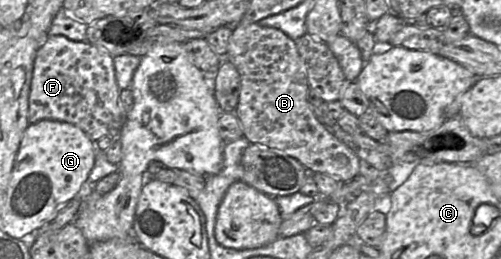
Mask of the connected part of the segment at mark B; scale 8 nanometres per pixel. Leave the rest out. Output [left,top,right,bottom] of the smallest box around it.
[224,23,360,182]

